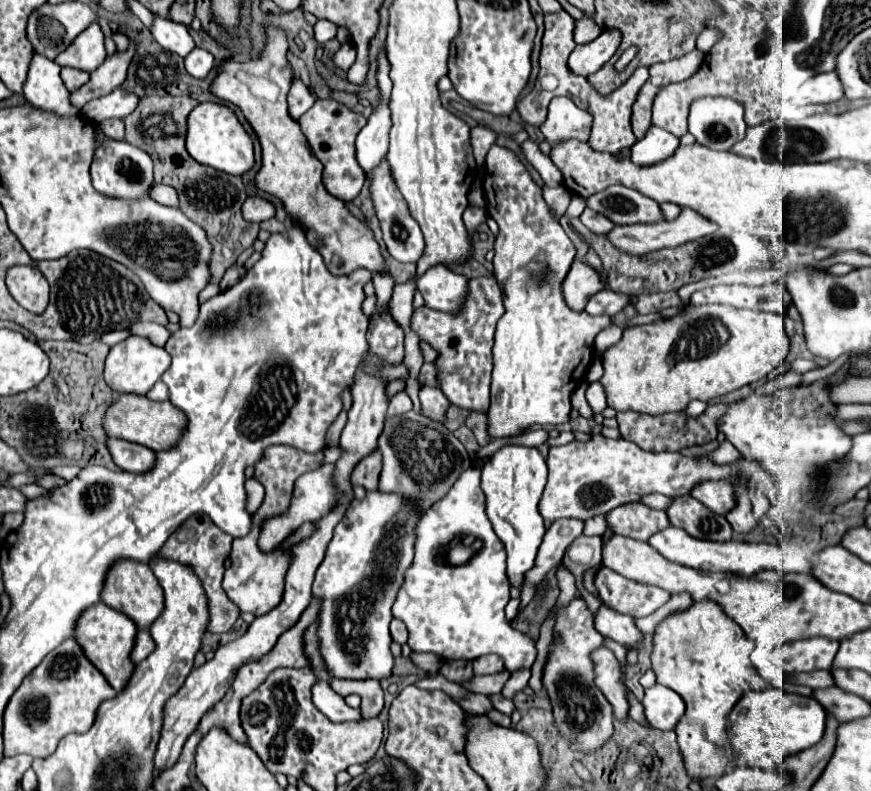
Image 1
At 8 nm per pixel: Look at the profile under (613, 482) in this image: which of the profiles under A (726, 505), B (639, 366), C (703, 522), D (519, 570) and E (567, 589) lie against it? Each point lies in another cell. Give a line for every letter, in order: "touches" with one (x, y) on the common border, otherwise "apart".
A: touches (712, 481)
B: apart
C: touches (682, 495)
D: touches (543, 490)
E: apart

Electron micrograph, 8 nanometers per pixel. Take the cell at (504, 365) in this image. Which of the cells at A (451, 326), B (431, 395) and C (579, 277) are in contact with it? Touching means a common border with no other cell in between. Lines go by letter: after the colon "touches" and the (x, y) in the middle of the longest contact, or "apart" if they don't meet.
A: touches (493, 341)
B: apart
C: touches (562, 291)

